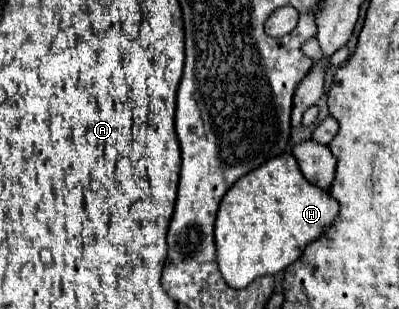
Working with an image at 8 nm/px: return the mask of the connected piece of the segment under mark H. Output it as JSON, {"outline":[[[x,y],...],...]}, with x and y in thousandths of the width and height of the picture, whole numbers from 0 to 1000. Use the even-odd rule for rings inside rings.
{"outline":[[[714,492],[629,550],[559,634],[539,712],[554,893],[579,932],[619,932],[654,893],[689,893],[749,841],[764,796],[805,770],[850,699],[850,654],[764,583],[734,498]]]}

